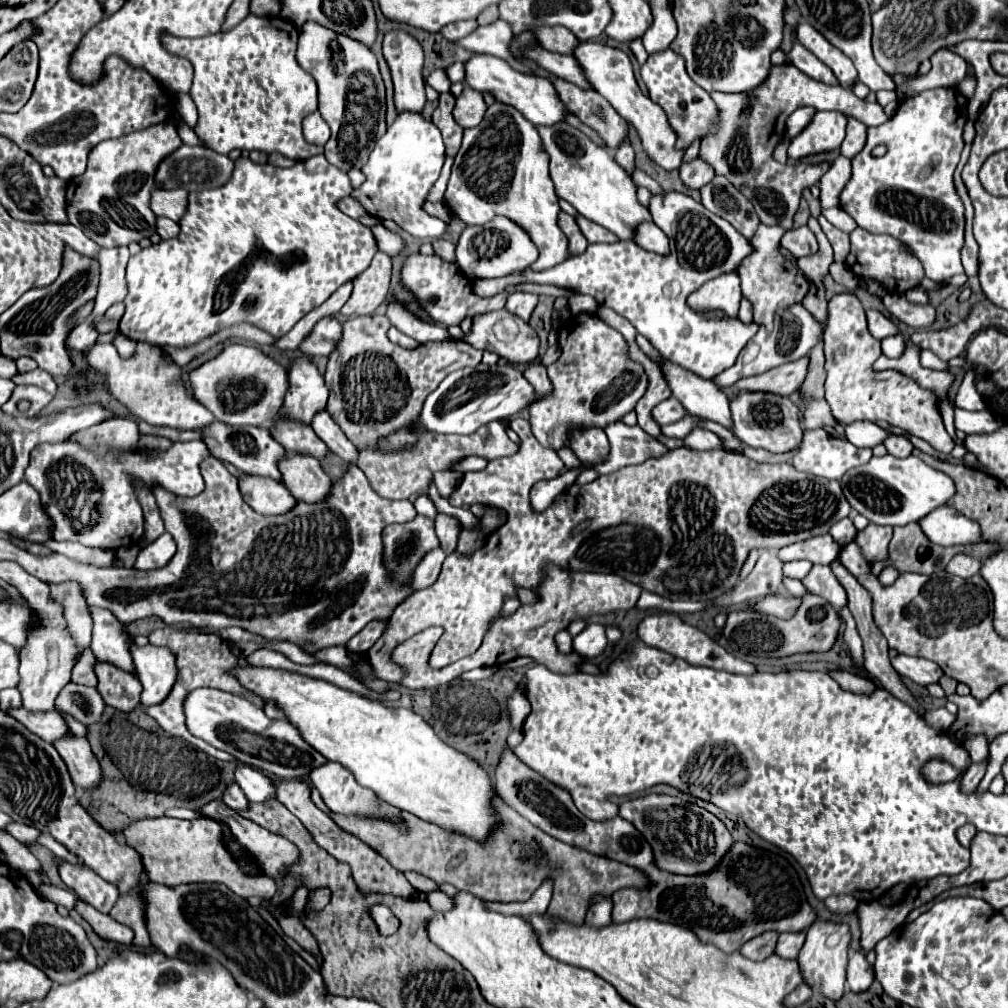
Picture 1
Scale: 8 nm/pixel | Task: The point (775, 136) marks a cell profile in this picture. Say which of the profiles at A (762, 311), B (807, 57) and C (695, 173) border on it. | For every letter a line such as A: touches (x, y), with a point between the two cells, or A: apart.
A: touches (774, 224)
B: touches (811, 76)
C: touches (707, 163)

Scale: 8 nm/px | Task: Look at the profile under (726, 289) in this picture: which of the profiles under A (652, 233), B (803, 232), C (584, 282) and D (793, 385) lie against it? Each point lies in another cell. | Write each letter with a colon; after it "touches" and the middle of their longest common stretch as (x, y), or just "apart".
A: apart
B: apart
C: touches (710, 309)
D: apart

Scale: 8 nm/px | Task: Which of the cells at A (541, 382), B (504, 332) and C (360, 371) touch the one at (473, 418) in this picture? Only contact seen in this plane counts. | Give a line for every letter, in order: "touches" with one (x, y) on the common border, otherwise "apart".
A: touches (530, 384)
B: touches (506, 360)
C: touches (454, 433)

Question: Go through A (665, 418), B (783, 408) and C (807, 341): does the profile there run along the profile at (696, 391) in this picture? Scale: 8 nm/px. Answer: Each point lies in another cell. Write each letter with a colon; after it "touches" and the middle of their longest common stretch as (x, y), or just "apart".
A: touches (681, 404)
B: touches (730, 415)
C: touches (716, 385)

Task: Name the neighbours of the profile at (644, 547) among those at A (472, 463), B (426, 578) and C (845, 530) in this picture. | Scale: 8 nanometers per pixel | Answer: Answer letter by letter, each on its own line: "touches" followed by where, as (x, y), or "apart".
A: touches (476, 470)
B: touches (435, 580)
C: touches (836, 522)

